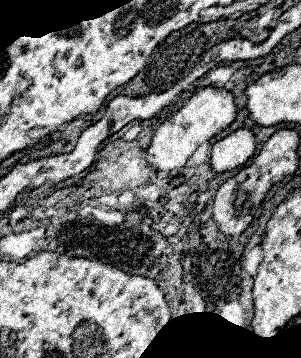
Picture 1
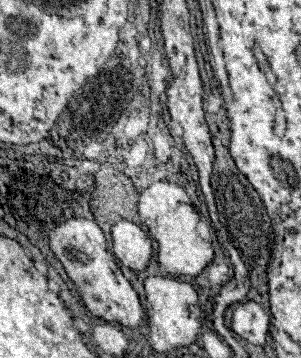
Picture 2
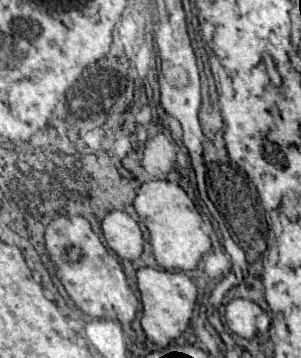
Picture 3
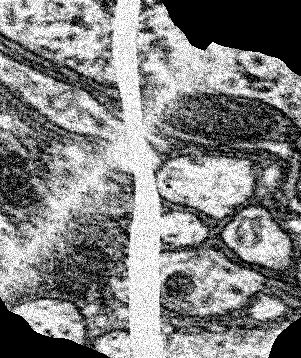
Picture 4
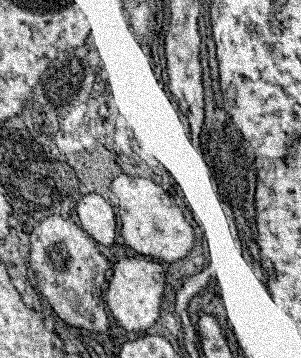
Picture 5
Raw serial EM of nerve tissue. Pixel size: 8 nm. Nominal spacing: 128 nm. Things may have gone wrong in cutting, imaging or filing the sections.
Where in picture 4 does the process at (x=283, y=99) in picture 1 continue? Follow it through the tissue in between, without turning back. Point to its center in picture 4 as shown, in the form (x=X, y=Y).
(x=253, y=236)

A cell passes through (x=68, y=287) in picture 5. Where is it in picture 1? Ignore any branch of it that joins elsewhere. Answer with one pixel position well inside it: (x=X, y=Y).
(x=235, y=203)

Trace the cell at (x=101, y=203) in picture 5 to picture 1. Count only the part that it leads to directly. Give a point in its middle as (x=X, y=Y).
(x=235, y=150)

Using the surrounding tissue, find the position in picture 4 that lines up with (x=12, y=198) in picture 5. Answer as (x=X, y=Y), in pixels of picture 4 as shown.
(x=73, y=291)

